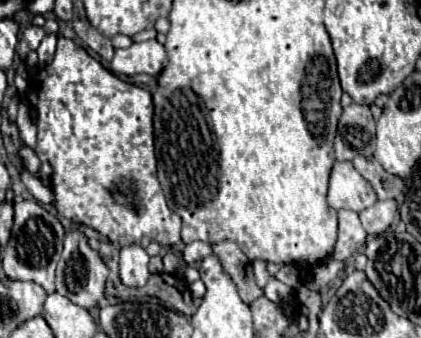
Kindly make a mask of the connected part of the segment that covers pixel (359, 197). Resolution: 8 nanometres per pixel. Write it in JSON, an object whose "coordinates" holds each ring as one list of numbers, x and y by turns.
{"coordinates":[[336,162,330,174,328,204,334,210,348,208,354,212,362,212,364,208,370,208,372,204,376,204,376,192,354,170,350,162]]}

